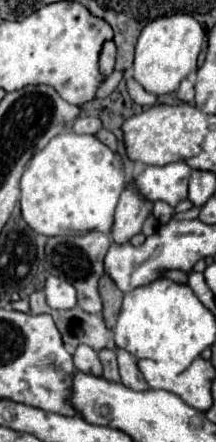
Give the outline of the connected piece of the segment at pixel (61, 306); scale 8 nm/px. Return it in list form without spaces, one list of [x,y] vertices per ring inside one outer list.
[[[50,276],[46,280],[44,294],[46,294],[48,304],[52,308],[56,308],[56,310],[68,310],[68,308],[74,308],[78,304],[74,286],[70,286],[70,282],[66,282],[66,280],[58,278],[58,276]]]

